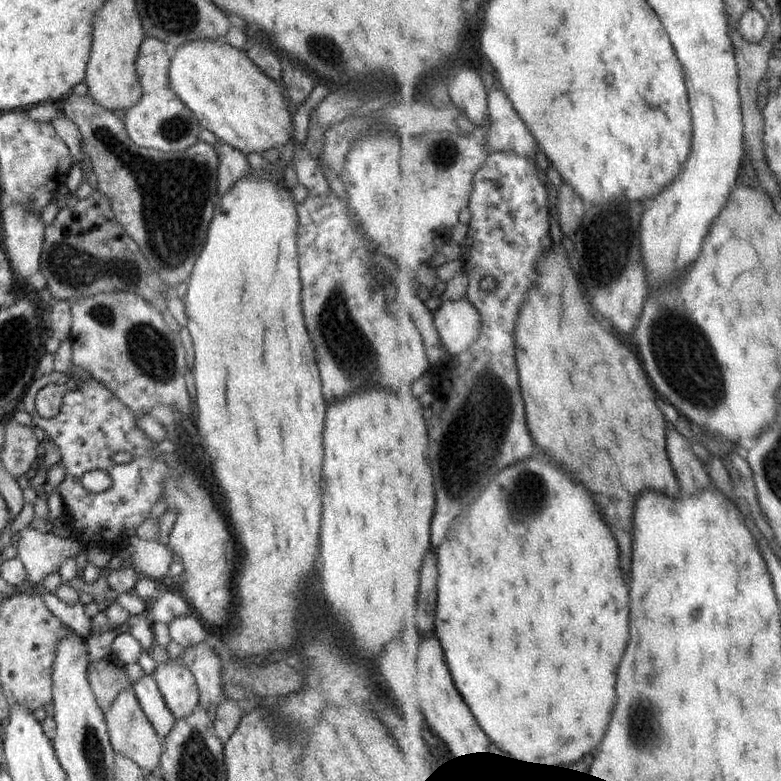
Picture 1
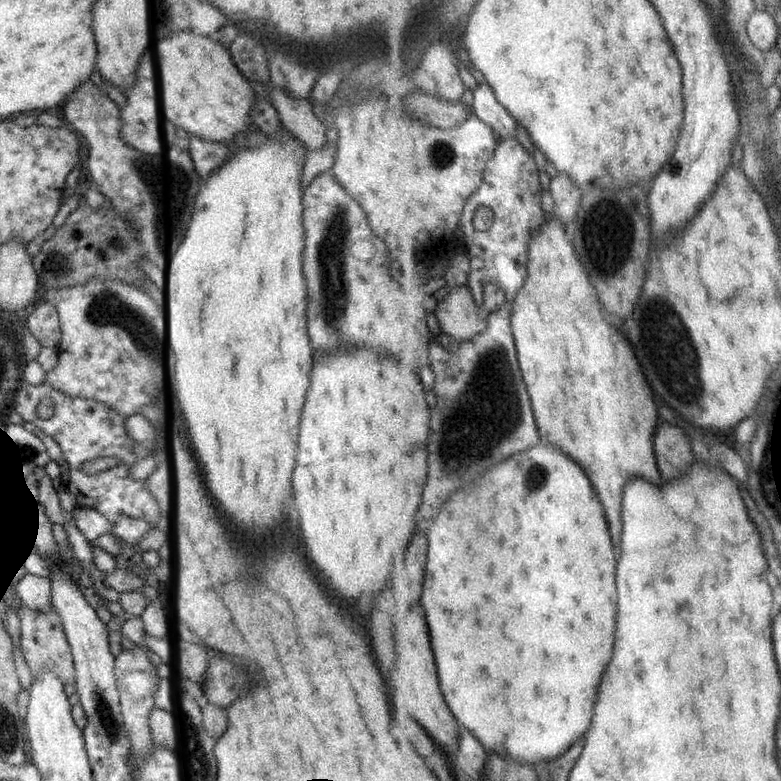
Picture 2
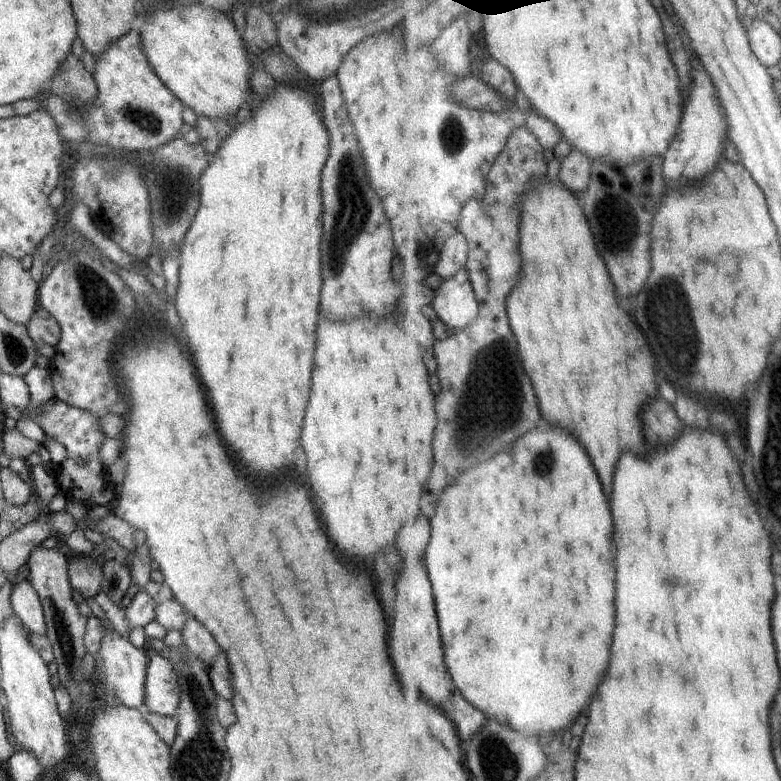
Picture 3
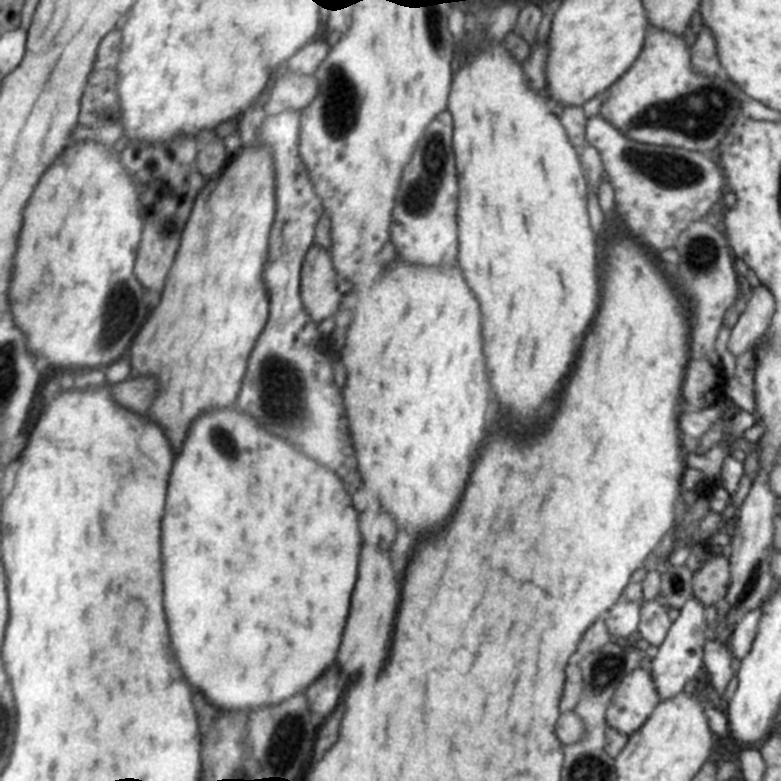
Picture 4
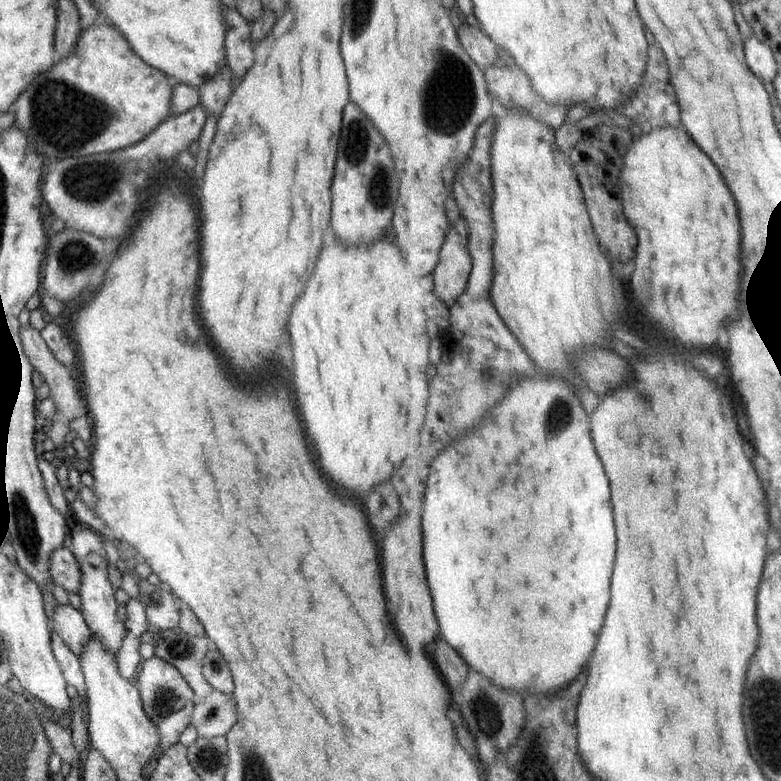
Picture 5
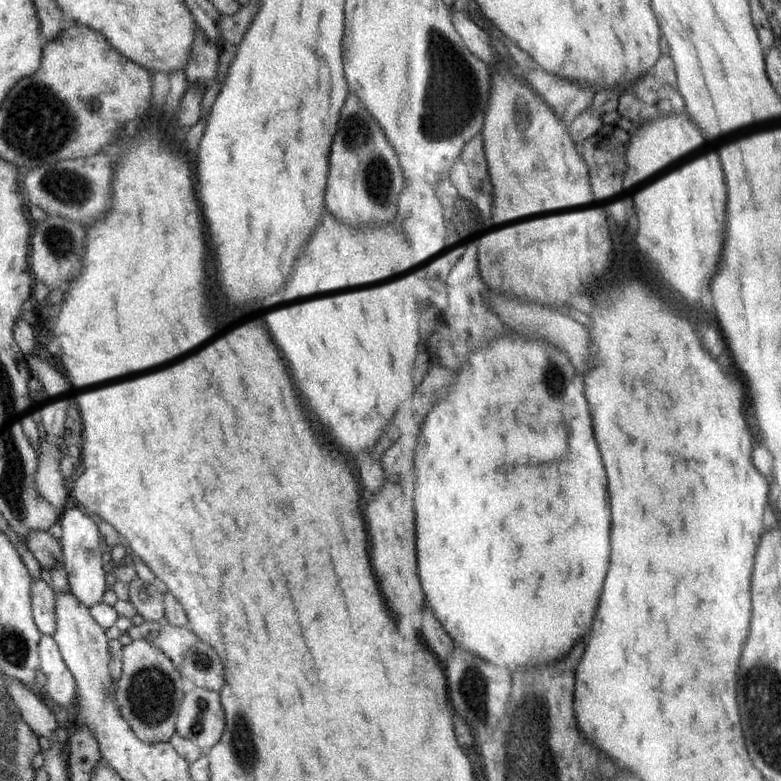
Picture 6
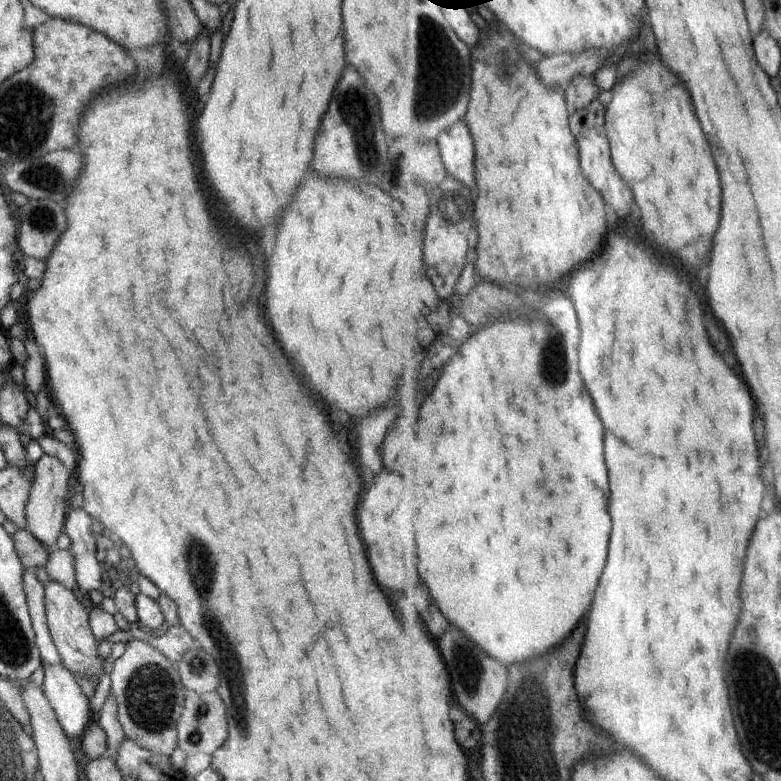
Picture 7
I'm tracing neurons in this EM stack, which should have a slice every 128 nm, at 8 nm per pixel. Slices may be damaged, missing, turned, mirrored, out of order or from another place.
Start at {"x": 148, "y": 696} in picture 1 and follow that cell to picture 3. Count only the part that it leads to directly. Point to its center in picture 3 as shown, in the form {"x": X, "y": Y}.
{"x": 124, "y": 667}

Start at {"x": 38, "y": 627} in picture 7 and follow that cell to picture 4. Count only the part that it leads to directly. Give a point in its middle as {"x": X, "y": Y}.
{"x": 716, "y": 659}

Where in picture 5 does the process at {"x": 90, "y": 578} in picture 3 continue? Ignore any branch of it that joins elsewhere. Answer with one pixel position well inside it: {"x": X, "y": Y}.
{"x": 65, "y": 571}

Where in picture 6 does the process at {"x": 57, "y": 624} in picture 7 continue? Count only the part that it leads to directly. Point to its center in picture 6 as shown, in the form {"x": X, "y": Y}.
{"x": 160, "y": 778}

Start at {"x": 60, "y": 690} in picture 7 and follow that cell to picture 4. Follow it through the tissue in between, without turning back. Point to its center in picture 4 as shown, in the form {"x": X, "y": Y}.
{"x": 744, "y": 633}

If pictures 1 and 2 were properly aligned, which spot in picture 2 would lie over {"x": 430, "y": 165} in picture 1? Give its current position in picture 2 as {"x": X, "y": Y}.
{"x": 425, "y": 174}

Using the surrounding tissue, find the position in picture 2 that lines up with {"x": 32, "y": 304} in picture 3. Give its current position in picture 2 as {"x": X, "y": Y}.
{"x": 34, "y": 308}

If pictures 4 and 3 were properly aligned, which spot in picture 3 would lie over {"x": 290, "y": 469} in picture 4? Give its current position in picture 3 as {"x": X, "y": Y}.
{"x": 489, "y": 460}

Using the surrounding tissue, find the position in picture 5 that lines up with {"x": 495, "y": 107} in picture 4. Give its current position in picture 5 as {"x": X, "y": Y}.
{"x": 296, "y": 104}

